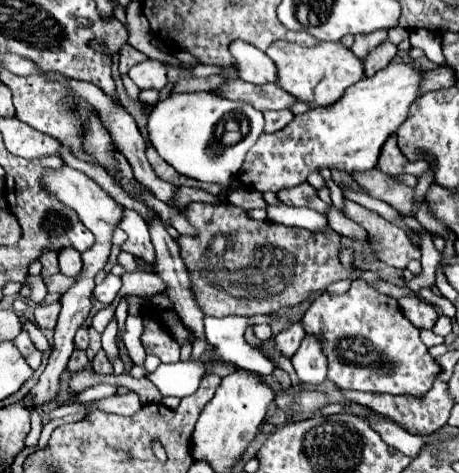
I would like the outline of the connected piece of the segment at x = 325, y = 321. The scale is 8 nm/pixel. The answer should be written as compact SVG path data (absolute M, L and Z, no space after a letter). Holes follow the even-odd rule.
M365 280L351 282L351 288L345 294L323 292L299 322L307 336L317 336L321 340L323 354L329 360L329 380L339 388L421 398L431 390L441 372L441 366L435 364L429 348L421 342L419 330L399 312L397 300L377 292ZM343 338L365 338L381 356L377 358L379 362L367 366L347 362L347 358L341 358Z

